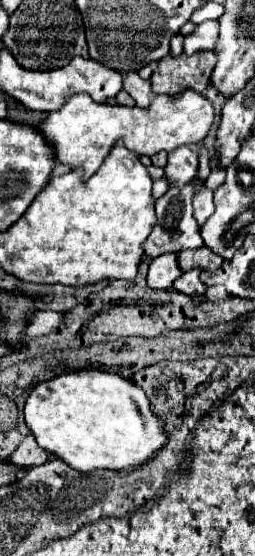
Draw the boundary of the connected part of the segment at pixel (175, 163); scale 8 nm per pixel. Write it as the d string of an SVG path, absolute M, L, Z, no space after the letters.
M182 146L180 150L168 152L168 164L164 168L164 174L168 176L170 184L182 186L184 182L196 176L196 170L198 170L198 154L192 148Z

